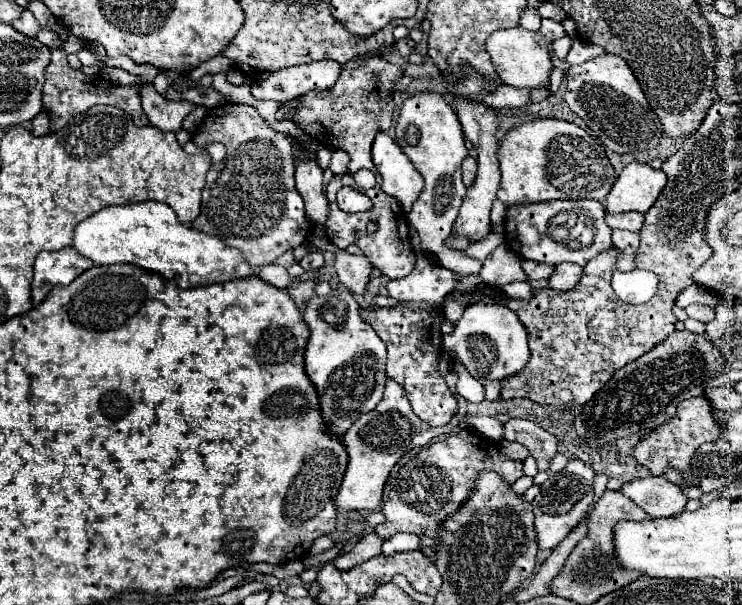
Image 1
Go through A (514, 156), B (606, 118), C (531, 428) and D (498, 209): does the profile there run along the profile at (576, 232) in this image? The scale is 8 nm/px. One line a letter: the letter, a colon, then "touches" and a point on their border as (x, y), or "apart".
A: touches (557, 199)
B: apart
C: apart
D: touches (504, 220)

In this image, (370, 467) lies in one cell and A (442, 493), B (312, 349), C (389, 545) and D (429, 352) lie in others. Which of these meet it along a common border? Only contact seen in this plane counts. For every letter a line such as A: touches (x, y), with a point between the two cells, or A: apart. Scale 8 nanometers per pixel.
A: touches (394, 466)
B: touches (370, 410)
C: apart
D: touches (417, 414)

